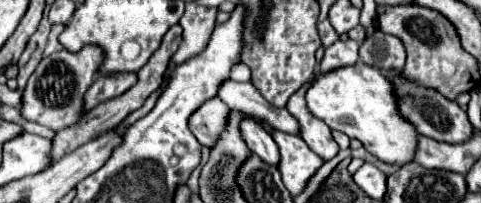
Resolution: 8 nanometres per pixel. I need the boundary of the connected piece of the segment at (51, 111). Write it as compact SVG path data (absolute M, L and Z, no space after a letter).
M86 45L82 47L82 51L76 51L76 53L60 49L44 57L38 63L36 71L30 75L22 91L22 103L18 107L20 115L52 131L60 131L62 127L70 127L78 123L78 119L86 115L84 95L90 89L90 83L94 81L94 75L98 73L102 59L104 59L104 51L98 45Z

